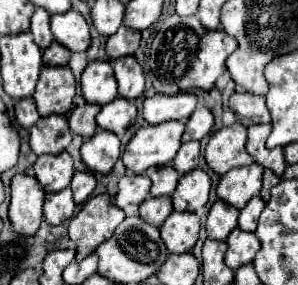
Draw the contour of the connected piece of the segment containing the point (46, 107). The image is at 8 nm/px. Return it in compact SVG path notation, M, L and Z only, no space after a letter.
M44 67L32 99L36 101L38 113L48 117L66 115L72 109L74 95L76 81L70 67Z

